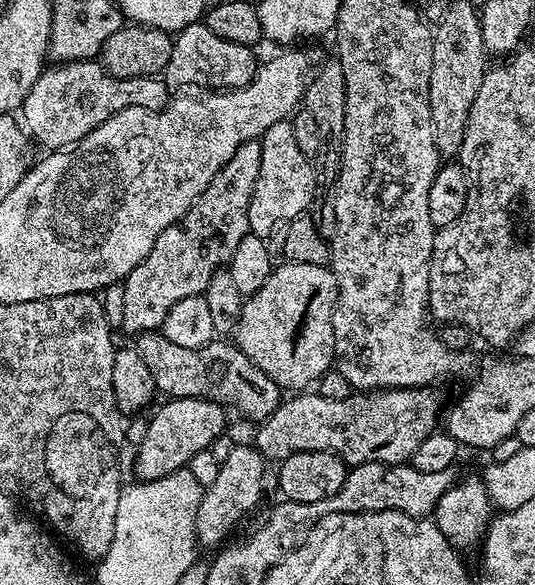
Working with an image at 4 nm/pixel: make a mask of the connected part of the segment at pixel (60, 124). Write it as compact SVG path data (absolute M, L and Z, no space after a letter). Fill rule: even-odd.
M95 61L60 63L48 66L37 77L33 89L29 89L21 108L21 123L34 142L36 139L41 146L47 147L43 149L66 149L121 109L140 107L150 111L161 110L169 102L167 91L168 84L159 77L134 75L132 79L118 79L102 70Z

